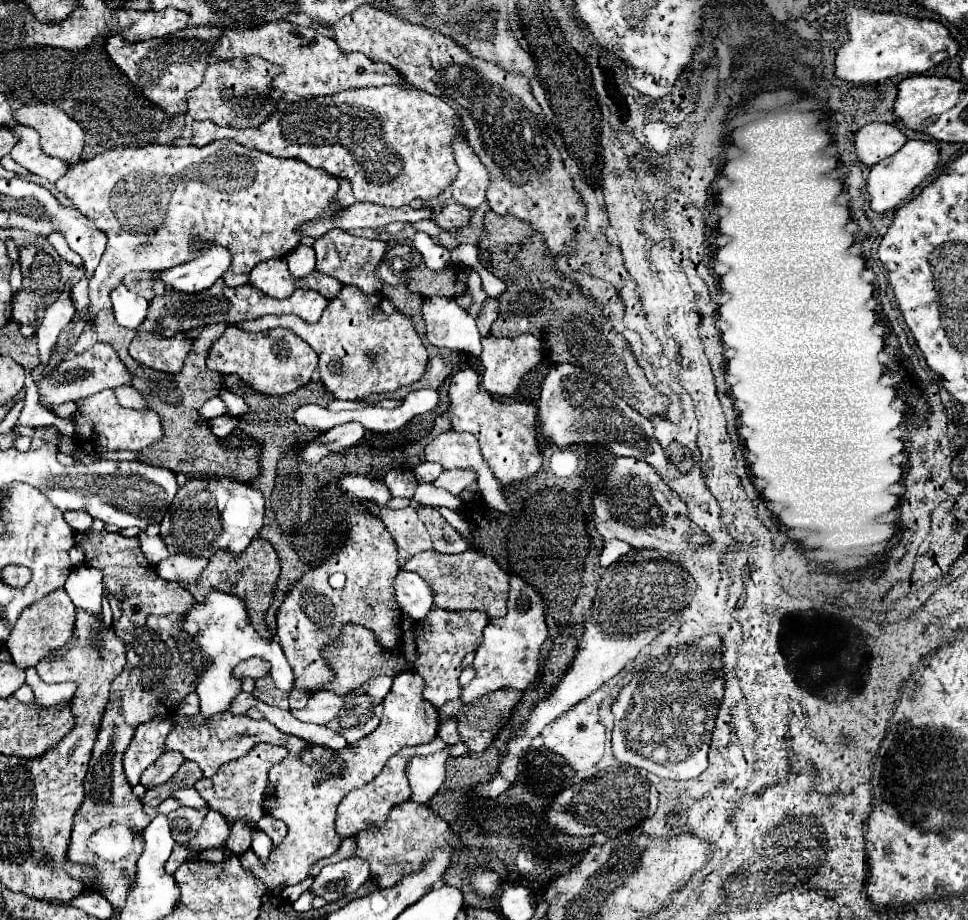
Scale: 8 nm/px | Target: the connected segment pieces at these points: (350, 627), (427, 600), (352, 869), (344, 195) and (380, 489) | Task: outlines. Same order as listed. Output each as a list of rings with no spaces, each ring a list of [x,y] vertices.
[[[344,624],[340,630],[340,636],[322,648],[322,656],[326,658],[328,666],[334,670],[334,680],[326,682],[322,686],[322,690],[330,690],[338,696],[352,694],[354,690],[362,688],[362,684],[366,684],[370,678],[376,678],[376,676],[394,678],[406,670],[412,670],[412,666],[404,658],[404,654],[398,654],[398,652],[394,654],[392,650],[384,650],[380,646],[380,642],[376,640],[374,632],[364,626],[358,626],[358,624]]]
[[[398,572],[394,578],[394,598],[402,616],[414,622],[424,618],[432,608],[432,590],[428,590],[428,584],[414,572]]]
[[[346,858],[338,864],[324,866],[314,878],[310,892],[324,898],[326,902],[336,902],[342,894],[356,892],[370,878],[370,866],[362,858]]]
[[[340,180],[340,190],[338,190],[338,202],[346,208],[346,206],[352,206],[356,202],[354,194],[352,194],[352,188],[348,186],[348,182]]]
[[[344,476],[338,484],[344,492],[358,496],[358,498],[364,498],[364,500],[372,500],[380,506],[384,506],[392,498],[380,480],[370,480],[364,476]]]

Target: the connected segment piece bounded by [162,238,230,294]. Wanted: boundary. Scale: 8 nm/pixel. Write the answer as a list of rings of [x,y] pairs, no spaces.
[[[198,238],[194,242],[194,247],[197,249],[197,254],[200,252],[198,258],[162,272],[162,284],[166,288],[186,294],[198,294],[212,288],[214,282],[224,274],[230,262],[226,250],[220,250],[214,244],[204,244],[201,252]]]

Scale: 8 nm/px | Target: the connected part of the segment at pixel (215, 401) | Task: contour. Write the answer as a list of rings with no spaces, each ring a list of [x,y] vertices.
[[[214,397],[208,400],[200,409],[200,415],[204,420],[210,422],[211,419],[228,414],[228,409],[220,397]]]

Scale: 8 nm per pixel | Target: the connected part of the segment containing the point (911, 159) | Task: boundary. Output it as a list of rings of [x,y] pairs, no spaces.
[[[908,140],[896,154],[880,160],[870,168],[868,180],[866,180],[866,190],[870,196],[870,208],[878,214],[896,208],[902,200],[906,200],[916,186],[924,182],[928,174],[934,172],[938,164],[938,148],[932,142],[922,142],[922,140]]]

